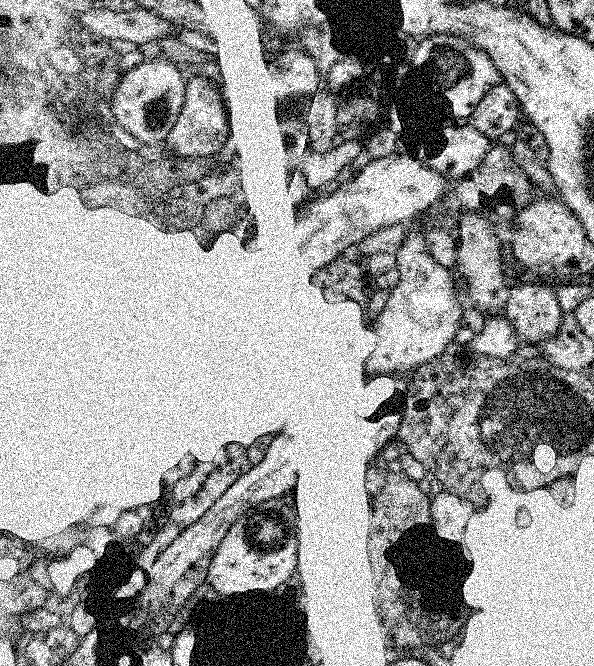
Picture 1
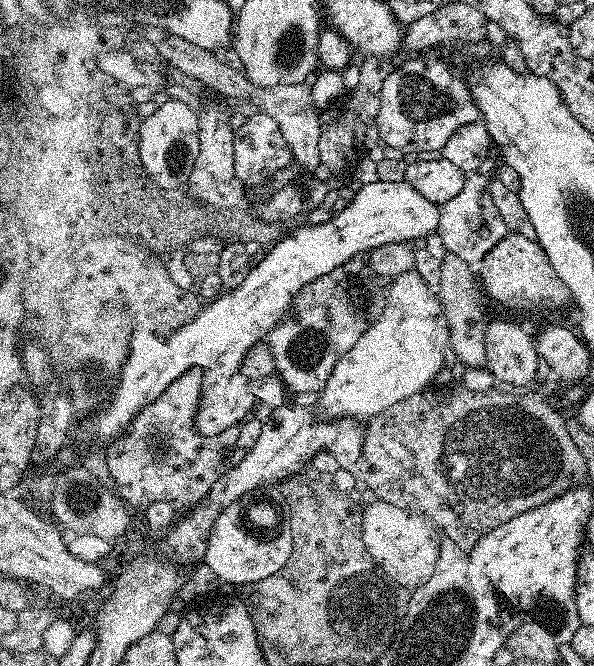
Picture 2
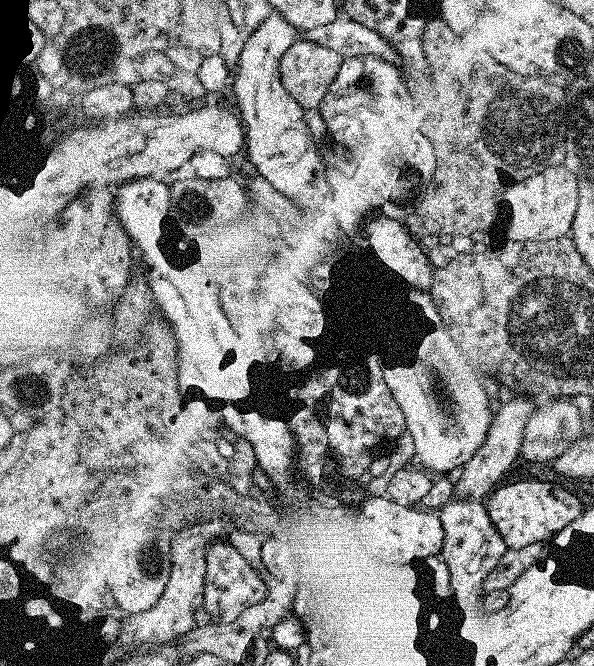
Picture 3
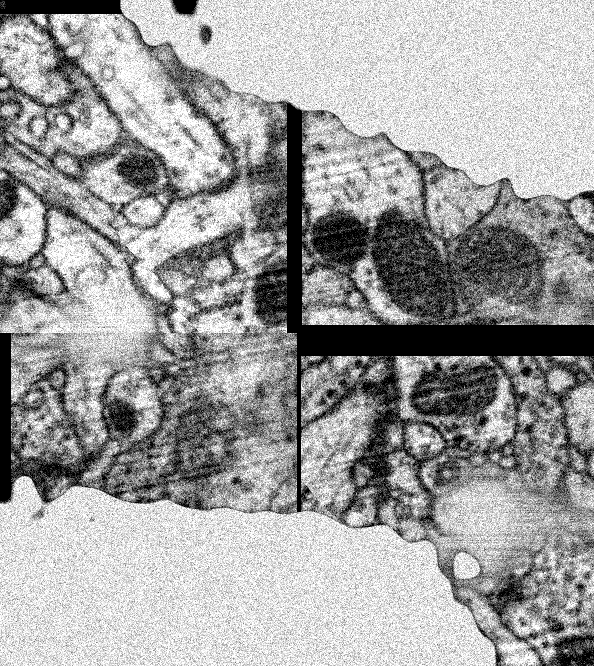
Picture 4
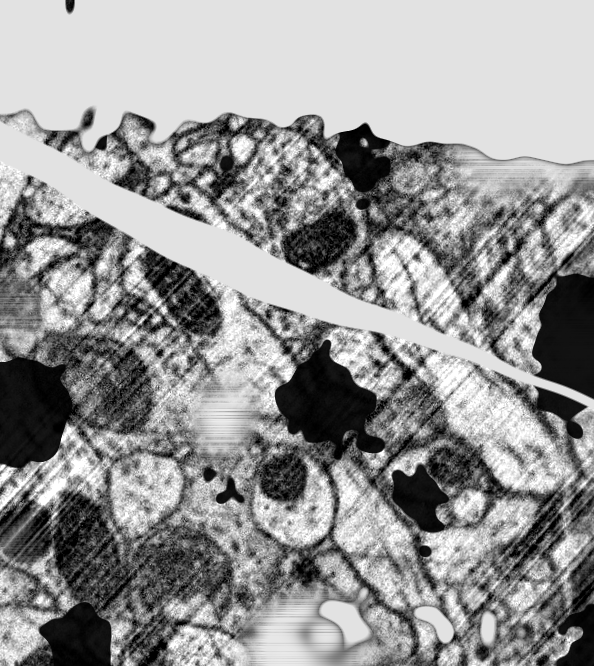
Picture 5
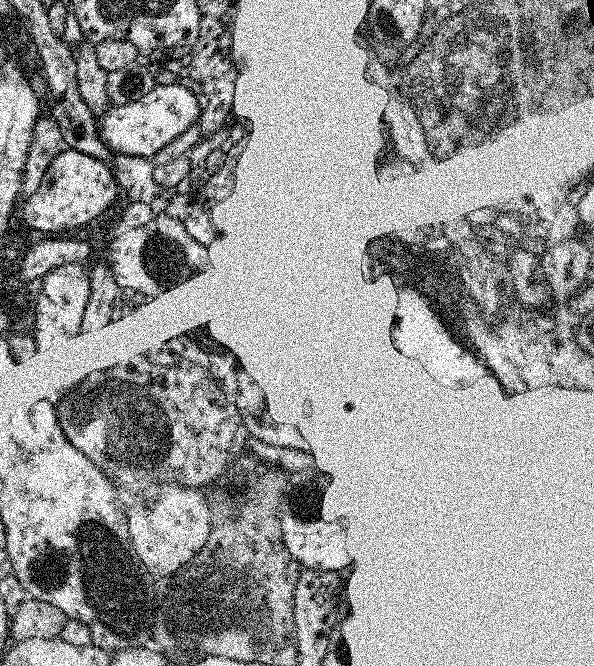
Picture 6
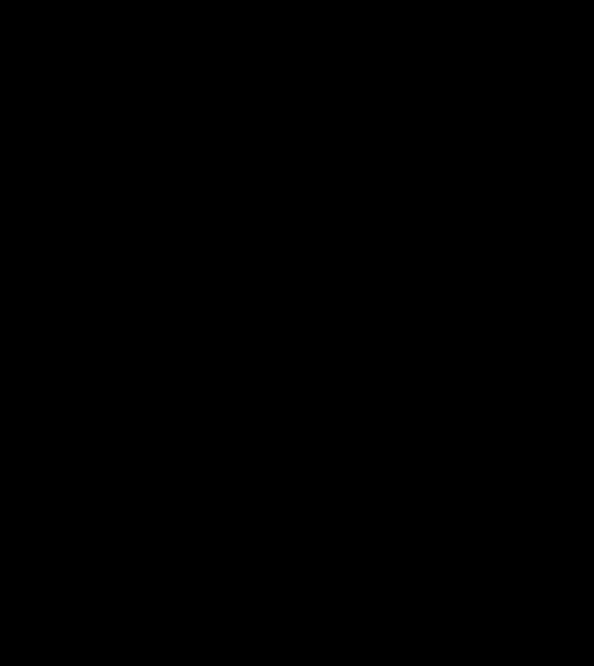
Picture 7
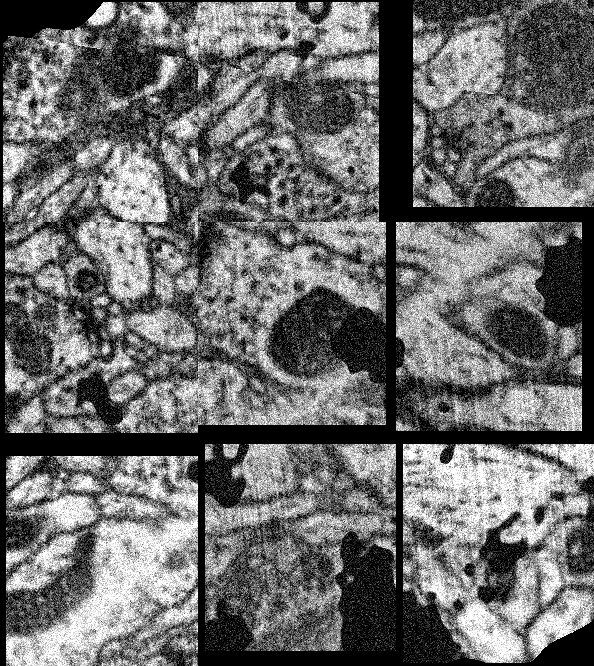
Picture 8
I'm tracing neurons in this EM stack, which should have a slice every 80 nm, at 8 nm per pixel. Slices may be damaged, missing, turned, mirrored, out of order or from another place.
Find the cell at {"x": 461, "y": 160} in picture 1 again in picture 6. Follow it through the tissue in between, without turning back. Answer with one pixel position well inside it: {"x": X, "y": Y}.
{"x": 133, "y": 82}

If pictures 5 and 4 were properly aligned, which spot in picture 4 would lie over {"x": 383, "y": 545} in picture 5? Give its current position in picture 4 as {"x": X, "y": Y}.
{"x": 93, "y": 265}

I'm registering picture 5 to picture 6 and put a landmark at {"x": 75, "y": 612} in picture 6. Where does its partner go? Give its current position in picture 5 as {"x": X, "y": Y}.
{"x": 48, "y": 579}

